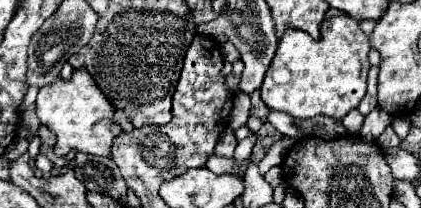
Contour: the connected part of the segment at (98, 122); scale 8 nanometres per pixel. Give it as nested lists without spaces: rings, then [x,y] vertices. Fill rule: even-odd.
[[[75,70],[71,82],[57,78],[53,84],[43,86],[37,96],[37,116],[41,124],[49,126],[57,134],[55,154],[65,156],[69,150],[95,154],[95,156],[109,156],[111,144],[115,136],[123,132],[123,128],[113,118],[115,106],[101,94],[99,86],[85,70]]]

